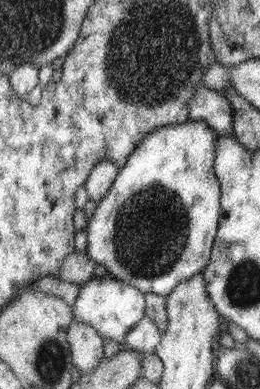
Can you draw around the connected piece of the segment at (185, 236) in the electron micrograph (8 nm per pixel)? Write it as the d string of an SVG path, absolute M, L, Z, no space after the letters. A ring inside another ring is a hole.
M205 120L159 128L142 139L111 191L97 203L85 231L86 252L111 275L147 293L169 296L184 281L209 265L222 216L222 182L215 173L220 135Z

